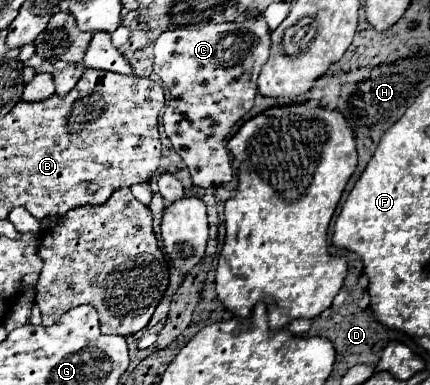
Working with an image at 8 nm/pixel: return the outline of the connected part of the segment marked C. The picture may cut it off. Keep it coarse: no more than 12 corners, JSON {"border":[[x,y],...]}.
{"border":[[265,18],[167,30],[163,128],[195,186],[231,182]]}

